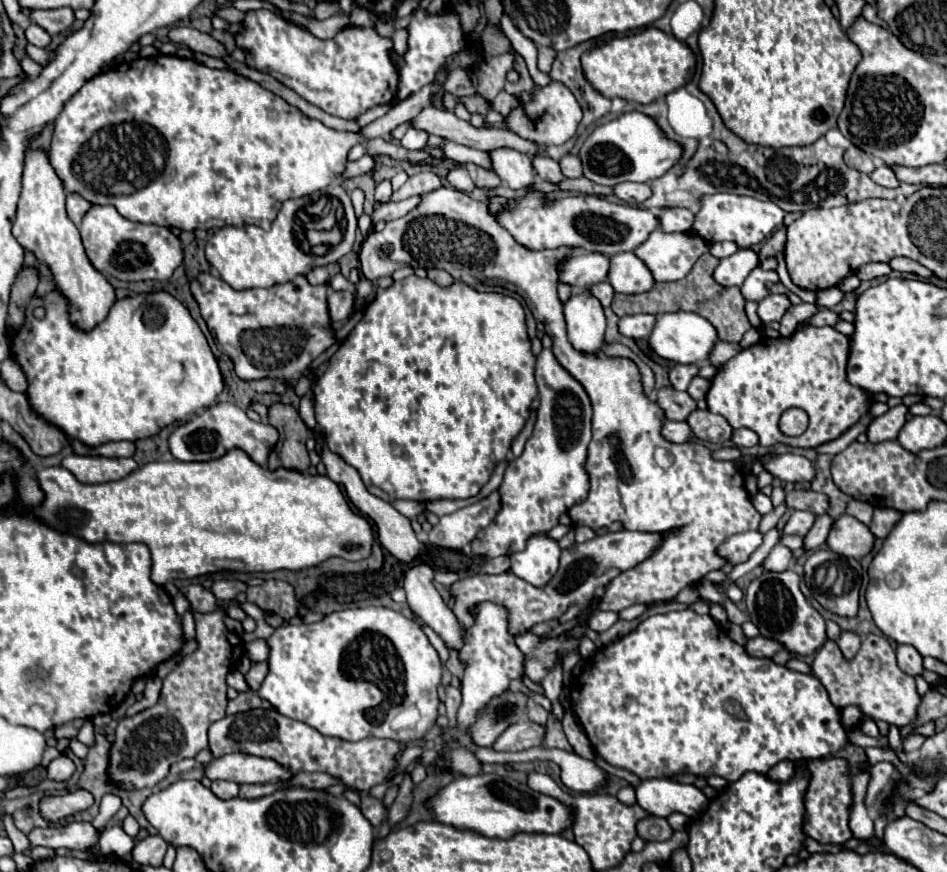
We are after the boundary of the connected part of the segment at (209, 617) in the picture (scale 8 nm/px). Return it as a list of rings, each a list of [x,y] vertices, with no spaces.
[[[216,600],[216,610],[214,612],[194,612],[194,622],[196,622],[196,640],[198,640],[198,650],[190,656],[186,656],[164,680],[162,680],[162,690],[160,690],[160,700],[154,708],[142,710],[136,716],[122,718],[116,728],[116,740],[112,744],[110,752],[110,770],[108,776],[114,780],[118,786],[126,790],[134,788],[146,788],[154,786],[160,780],[168,776],[168,770],[174,762],[180,762],[184,758],[194,758],[200,750],[208,748],[208,728],[216,720],[222,720],[226,714],[226,674],[232,670],[232,660],[236,666],[236,644],[240,648],[238,638],[224,626],[224,616],[230,604],[238,604],[236,600]]]

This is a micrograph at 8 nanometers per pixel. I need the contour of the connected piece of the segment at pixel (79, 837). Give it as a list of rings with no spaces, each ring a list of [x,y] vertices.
[[[70,822],[66,826],[46,826],[34,828],[30,832],[32,846],[46,848],[70,848],[70,850],[90,850],[98,844],[100,830],[96,830],[90,822]]]

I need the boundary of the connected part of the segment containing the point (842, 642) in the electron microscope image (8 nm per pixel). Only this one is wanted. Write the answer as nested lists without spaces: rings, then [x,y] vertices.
[[[846,630],[846,632],[842,632],[842,636],[840,636],[840,640],[838,640],[838,646],[840,646],[840,650],[842,650],[842,654],[846,656],[846,658],[852,658],[856,652],[858,652],[858,648],[860,648],[860,636],[856,634],[856,632],[850,632],[850,630]]]

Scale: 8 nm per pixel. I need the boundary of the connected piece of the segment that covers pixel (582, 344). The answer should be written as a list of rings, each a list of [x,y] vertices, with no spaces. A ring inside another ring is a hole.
[[[582,292],[572,296],[564,304],[564,316],[568,326],[570,344],[582,354],[598,354],[604,348],[604,330],[606,318],[600,302]]]

